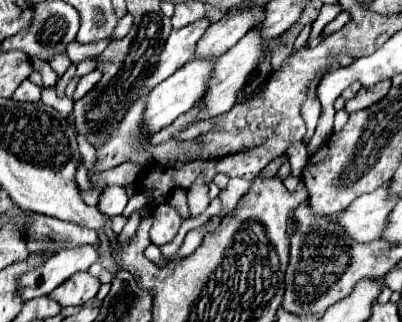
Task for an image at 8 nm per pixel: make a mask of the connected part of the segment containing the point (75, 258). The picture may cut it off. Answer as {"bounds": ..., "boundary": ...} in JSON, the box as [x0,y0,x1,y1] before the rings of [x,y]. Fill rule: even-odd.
{"bounds":[18,245,98,299],"boundary":[[[92,245],[68,247],[64,251],[58,251],[40,269],[22,275],[22,279],[18,281],[20,293],[24,299],[48,295],[74,273],[88,271],[90,265],[94,265],[96,261],[98,261],[98,251]]]}

